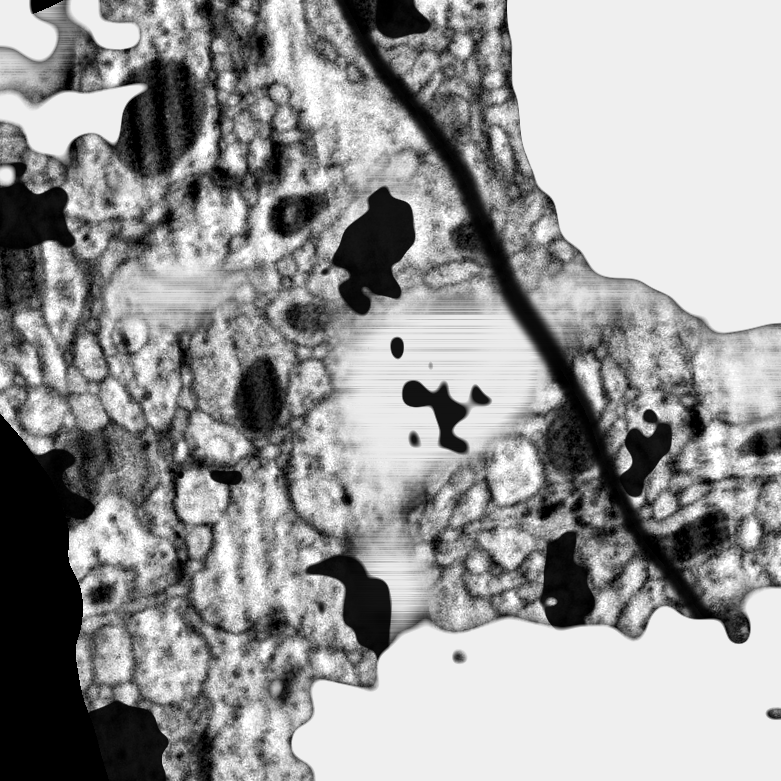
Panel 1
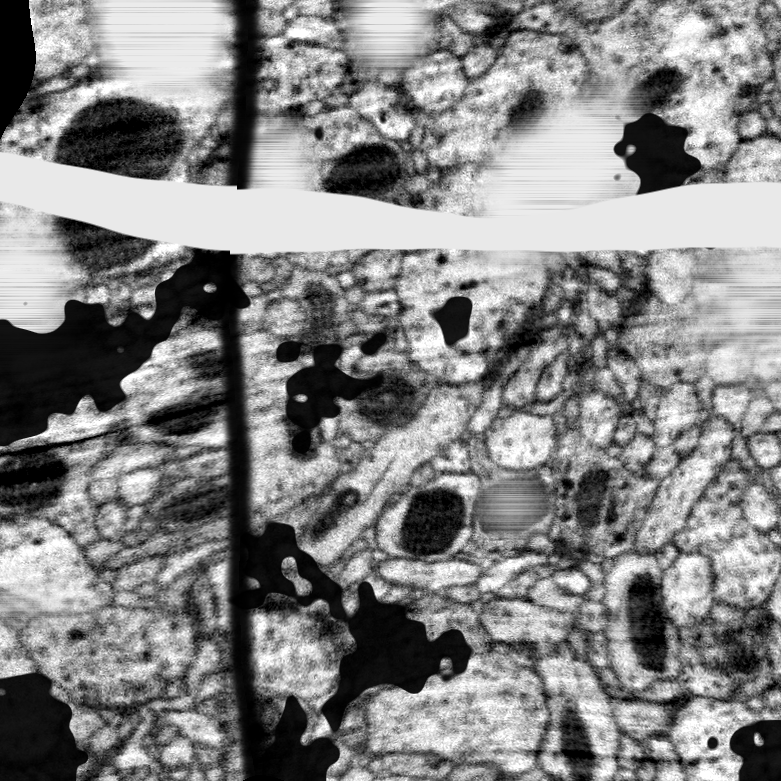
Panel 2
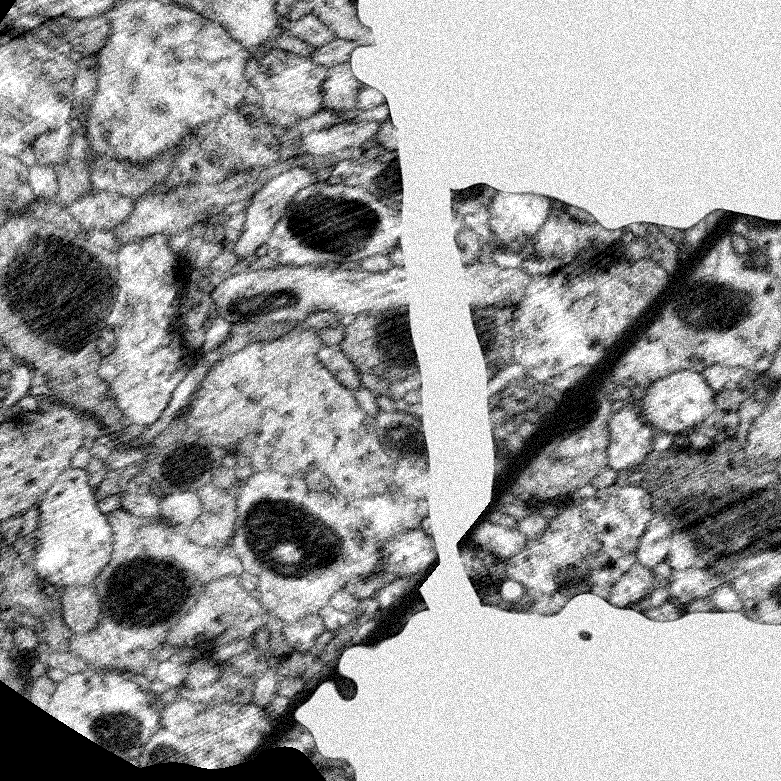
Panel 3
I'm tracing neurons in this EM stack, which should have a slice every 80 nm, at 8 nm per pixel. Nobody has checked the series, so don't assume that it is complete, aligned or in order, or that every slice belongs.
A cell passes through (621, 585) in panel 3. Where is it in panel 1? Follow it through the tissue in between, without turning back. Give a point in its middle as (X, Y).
(88, 359)

